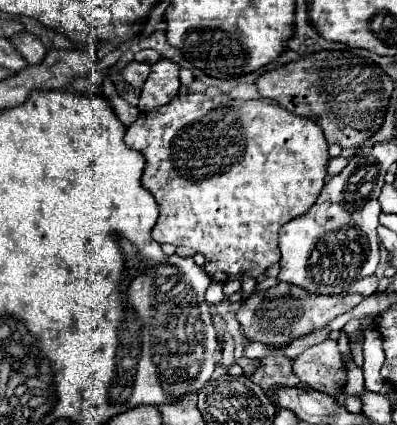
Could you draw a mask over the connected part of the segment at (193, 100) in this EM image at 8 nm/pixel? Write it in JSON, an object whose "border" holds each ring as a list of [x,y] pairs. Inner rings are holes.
{"border":[[[185,93],[185,95],[177,95],[167,105],[163,105],[159,109],[153,109],[153,111],[147,111],[147,113],[141,113],[139,119],[133,125],[127,127],[125,143],[127,143],[127,147],[143,153],[143,157],[145,157],[143,185],[155,195],[155,199],[159,203],[159,209],[161,209],[159,221],[157,221],[157,225],[151,231],[153,239],[157,243],[185,245],[185,247],[195,249],[197,253],[201,253],[205,257],[205,273],[213,281],[221,281],[221,283],[227,283],[227,281],[233,281],[233,279],[243,279],[243,277],[257,279],[259,275],[263,275],[267,271],[267,267],[275,265],[279,261],[279,257],[281,257],[279,255],[279,247],[277,247],[277,233],[279,233],[279,229],[287,221],[303,215],[315,203],[315,199],[317,199],[317,195],[323,189],[325,179],[327,179],[327,161],[329,161],[327,147],[329,145],[327,145],[327,141],[323,137],[321,127],[317,123],[313,123],[311,119],[307,119],[307,117],[293,115],[291,111],[285,111],[279,105],[263,103],[259,99],[257,101],[239,103],[231,111],[231,99],[227,99],[223,95],[207,95],[207,93]],[[231,117],[235,117],[239,129],[231,129]]]}

